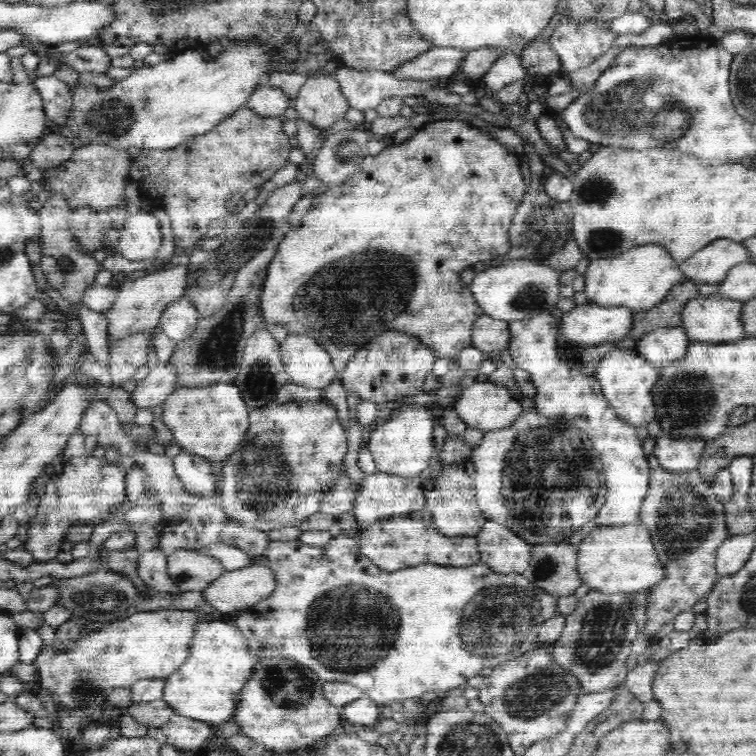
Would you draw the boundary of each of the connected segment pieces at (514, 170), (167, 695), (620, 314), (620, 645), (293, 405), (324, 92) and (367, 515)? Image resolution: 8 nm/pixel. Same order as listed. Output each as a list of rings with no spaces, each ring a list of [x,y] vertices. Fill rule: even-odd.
[[[456,118],[428,122],[407,141],[391,144],[375,156],[366,156],[356,172],[351,173],[346,180],[330,185],[322,194],[313,195],[310,208],[301,216],[300,226],[290,227],[283,236],[278,252],[268,268],[268,276],[262,289],[262,311],[265,321],[282,324],[288,333],[305,333],[313,336],[320,345],[326,347],[338,372],[343,370],[343,366],[354,355],[356,348],[366,345],[372,337],[386,332],[387,329],[400,329],[415,334],[422,338],[422,341],[432,344],[433,348],[437,349],[440,359],[458,358],[461,350],[472,345],[474,324],[484,314],[484,309],[476,301],[470,285],[462,282],[460,272],[466,268],[473,268],[478,262],[486,262],[498,256],[506,258],[510,252],[512,243],[509,230],[518,208],[524,202],[528,188],[524,186],[519,164],[518,156],[508,152],[504,145],[471,123]]]
[[[219,615],[205,619],[199,617],[191,629],[186,652],[182,664],[163,678],[162,698],[176,713],[194,720],[204,720],[215,727],[223,721],[232,721],[235,693],[242,688],[242,682],[250,676],[250,668],[254,666],[255,659],[239,628],[226,618],[220,620]]]
[[[577,305],[571,312],[563,316],[561,334],[571,347],[581,347],[602,342],[617,342],[627,337],[637,325],[637,312],[628,305]]]
[[[591,590],[579,598],[576,608],[566,615],[562,634],[555,641],[557,660],[570,672],[581,677],[583,692],[612,688],[627,677],[626,658],[630,656],[631,642],[640,636],[634,618],[633,592],[602,592]]]
[[[290,401],[286,404],[276,405],[270,404],[263,408],[257,408],[250,411],[250,428],[244,441],[240,444],[240,448],[232,453],[232,456],[227,457],[222,463],[222,471],[224,476],[224,490],[222,490],[222,508],[224,508],[224,523],[236,523],[240,526],[246,527],[248,530],[267,531],[271,529],[280,529],[285,526],[298,526],[300,522],[304,522],[310,514],[314,514],[321,510],[319,504],[324,502],[326,488],[334,486],[334,482],[339,477],[340,460],[344,456],[347,446],[347,433],[344,427],[336,417],[336,408],[328,402],[311,403],[310,401]]]
[[[314,75],[299,88],[293,105],[300,119],[326,130],[344,119],[349,107],[335,75]]]
[[[378,470],[375,473],[368,474],[363,482],[361,491],[357,494],[353,508],[356,522],[360,527],[365,527],[368,524],[374,524],[376,520],[382,520],[386,517],[421,511],[427,506],[426,489],[429,485],[429,479],[424,480],[421,485],[419,475],[405,477]]]

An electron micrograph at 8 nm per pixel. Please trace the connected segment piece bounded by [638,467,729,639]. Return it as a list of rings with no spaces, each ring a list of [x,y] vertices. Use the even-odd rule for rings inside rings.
[[[658,467],[652,470],[650,475],[649,494],[645,498],[639,516],[645,525],[650,529],[653,536],[653,543],[657,545],[661,559],[668,564],[668,578],[656,587],[652,587],[647,598],[647,620],[641,636],[648,639],[655,638],[657,630],[666,623],[672,623],[674,616],[682,610],[690,610],[698,601],[702,601],[714,582],[719,576],[714,570],[714,560],[718,546],[729,537],[724,527],[724,509],[716,501],[712,489],[708,490],[709,482],[704,484],[700,478],[698,469],[692,470],[670,470],[669,468]]]

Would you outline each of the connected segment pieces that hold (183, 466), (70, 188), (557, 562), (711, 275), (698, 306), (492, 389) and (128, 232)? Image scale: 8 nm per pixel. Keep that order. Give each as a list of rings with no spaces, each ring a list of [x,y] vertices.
[[[182,450],[178,455],[170,458],[170,464],[174,469],[174,476],[182,483],[182,490],[196,496],[202,496],[202,486],[214,484],[213,471],[204,458],[194,456]]]
[[[85,142],[83,146],[74,148],[68,160],[51,167],[48,173],[40,173],[40,176],[48,175],[45,178],[46,190],[61,190],[70,205],[85,201],[85,204],[105,210],[125,200],[124,174],[128,174],[132,161],[126,150],[101,142]]]
[[[568,540],[533,544],[530,562],[522,574],[530,583],[548,589],[559,597],[572,594],[583,583],[582,574],[578,570],[578,551],[578,544]]]
[[[722,237],[707,243],[704,248],[692,252],[679,263],[682,274],[694,282],[698,283],[721,283],[733,270],[737,264],[750,260],[751,252],[742,242]]]
[[[697,295],[686,304],[686,318],[683,328],[689,334],[690,340],[707,343],[729,343],[749,337],[745,322],[746,302],[718,295]]]
[[[478,380],[472,386],[460,392],[459,397],[457,397],[451,408],[454,409],[456,417],[462,420],[462,423],[467,427],[484,432],[494,431],[512,424],[514,418],[522,412],[520,400],[514,399],[511,392],[504,385]]]
[[[155,210],[127,215],[118,233],[118,252],[130,260],[155,257],[162,246],[163,232]]]

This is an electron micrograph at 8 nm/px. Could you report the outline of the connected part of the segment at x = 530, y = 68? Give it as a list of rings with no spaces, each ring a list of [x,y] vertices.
[[[534,39],[521,52],[522,66],[528,75],[549,75],[562,70],[561,56],[550,46],[548,41]]]

